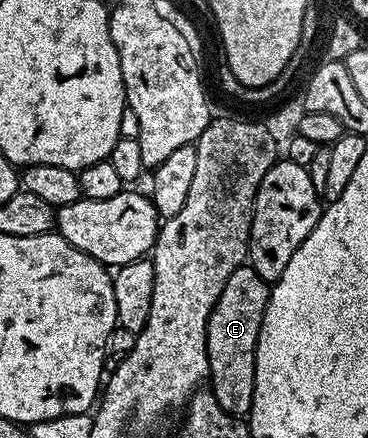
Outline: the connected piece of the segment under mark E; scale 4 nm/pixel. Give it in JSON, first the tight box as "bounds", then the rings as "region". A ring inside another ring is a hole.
{"bounds":[206,263,269,419],"region":[[[245,263],[226,279],[218,303],[208,320],[206,347],[208,348],[208,375],[210,392],[218,399],[222,411],[241,419],[247,418],[254,403],[254,363],[258,347],[258,331],[262,327],[262,315],[266,311],[269,282],[263,281],[252,266]]]}

